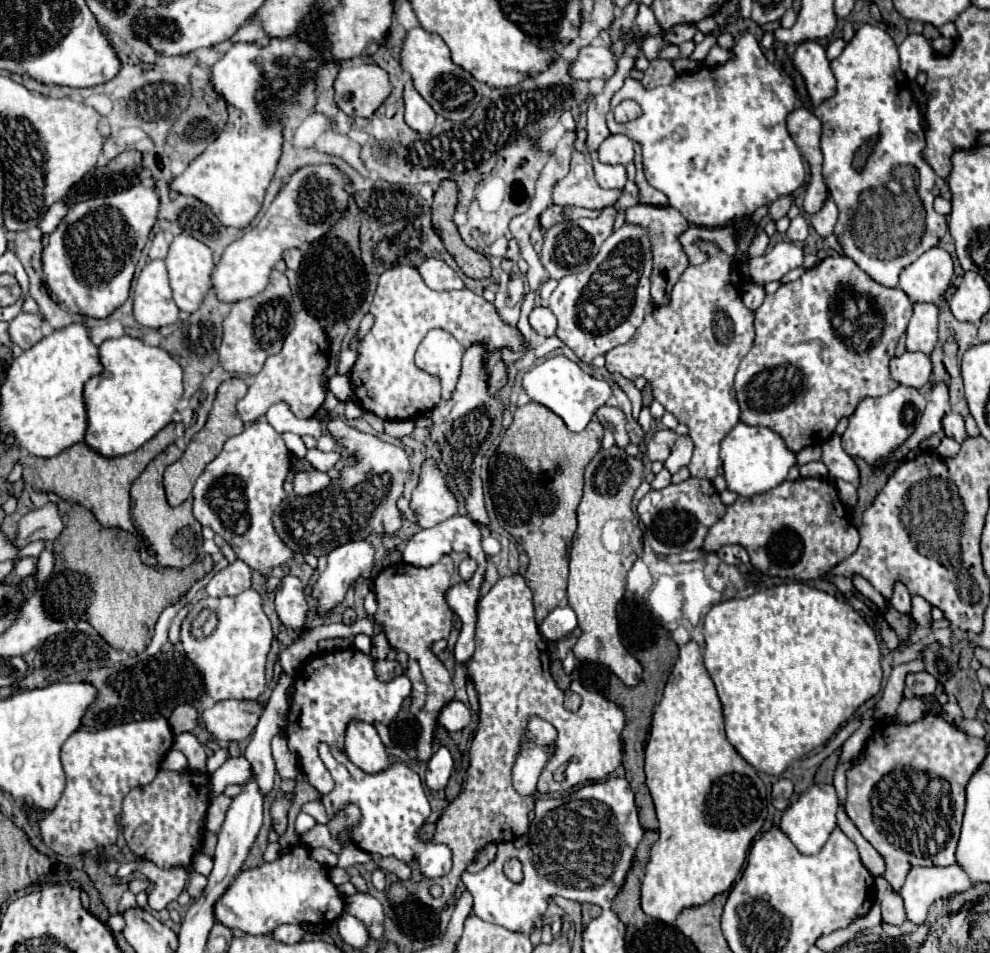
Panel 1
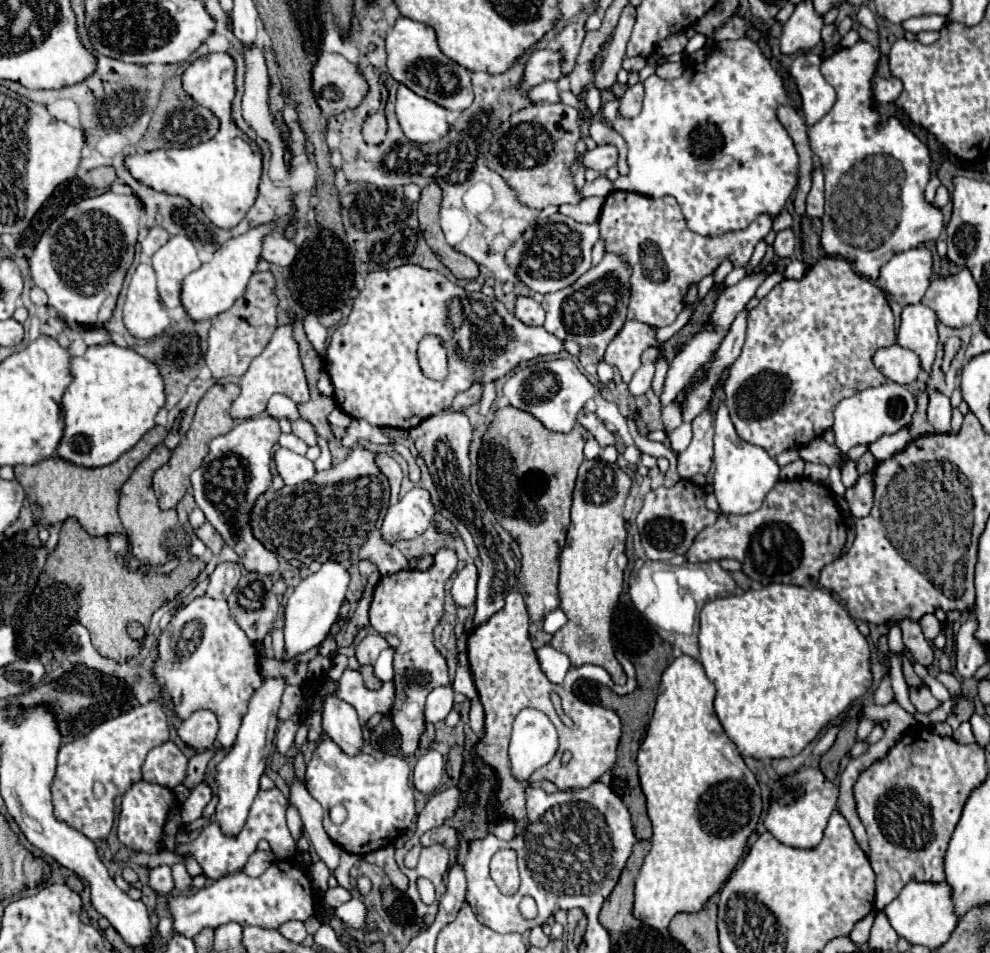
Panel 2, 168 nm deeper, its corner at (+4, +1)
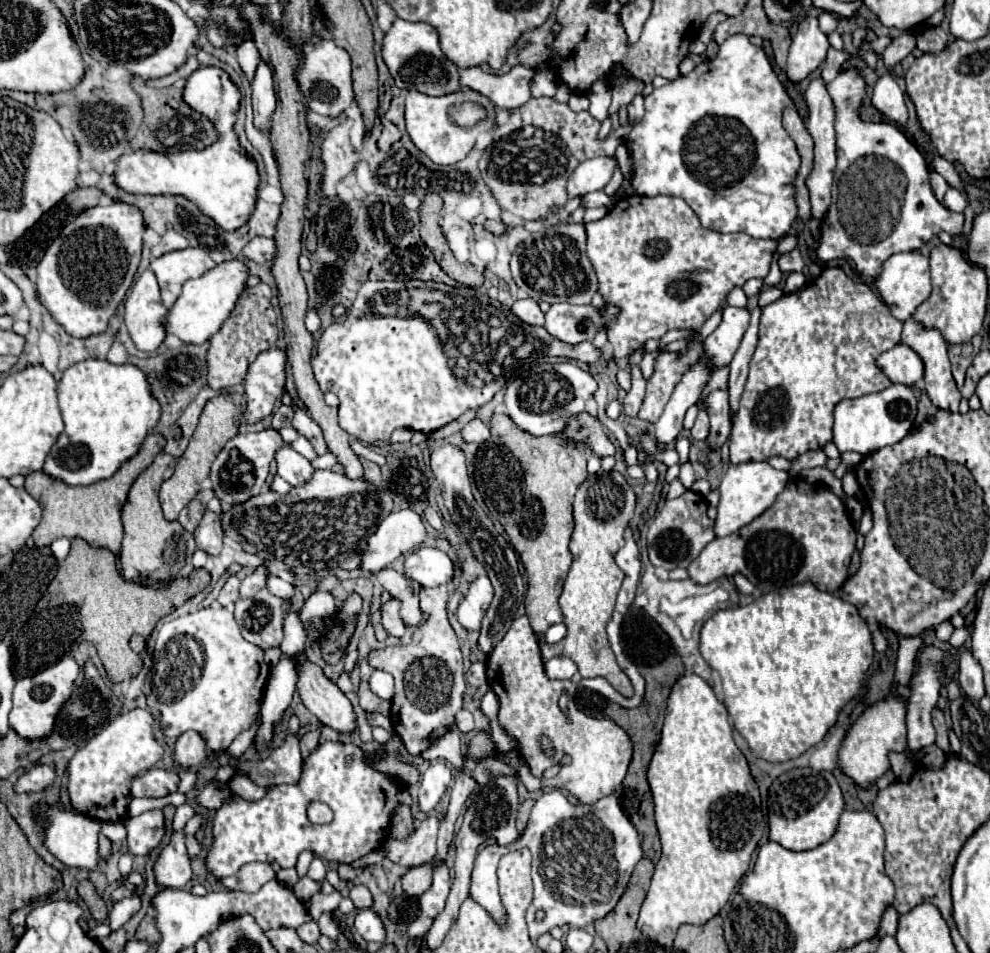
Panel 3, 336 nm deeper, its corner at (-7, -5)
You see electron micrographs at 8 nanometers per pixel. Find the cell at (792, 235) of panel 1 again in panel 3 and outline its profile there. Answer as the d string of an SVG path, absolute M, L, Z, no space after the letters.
M795 248L795 250L791 250L789 254L783 254L781 258L779 258L779 270L781 272L801 272L801 268L803 268L803 258L801 258L801 254L799 254L799 250Z

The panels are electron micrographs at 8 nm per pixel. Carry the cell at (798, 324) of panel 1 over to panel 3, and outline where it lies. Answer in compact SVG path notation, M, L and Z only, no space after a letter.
M825 268L823 274L805 288L765 306L759 326L759 344L751 358L739 410L733 414L729 442L731 462L761 462L771 456L793 460L799 454L819 450L831 442L833 406L841 398L857 398L891 386L891 380L875 366L875 358L901 340L901 326L903 322L889 314L889 308L875 298L875 292L867 284L853 282L841 268Z

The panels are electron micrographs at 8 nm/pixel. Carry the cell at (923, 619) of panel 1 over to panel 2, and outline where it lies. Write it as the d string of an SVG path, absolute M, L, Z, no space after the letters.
M924 614L920 618L920 628L922 628L926 640L934 640L938 636L938 632L942 630L942 624L936 620L934 614Z

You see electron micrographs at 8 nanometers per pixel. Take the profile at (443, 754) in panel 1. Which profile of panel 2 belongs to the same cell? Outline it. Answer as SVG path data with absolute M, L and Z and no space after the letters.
M428 750L414 768L414 786L422 794L434 794L442 782L444 756L438 750Z

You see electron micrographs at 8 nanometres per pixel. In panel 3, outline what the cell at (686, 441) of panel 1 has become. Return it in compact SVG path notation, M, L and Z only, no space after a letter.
M701 406L697 420L695 420L695 426L691 428L691 438L693 440L705 440L707 434L709 434L709 416L707 416L707 408Z

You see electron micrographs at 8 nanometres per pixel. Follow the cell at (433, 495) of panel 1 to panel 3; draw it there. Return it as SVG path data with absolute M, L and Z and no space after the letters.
M413 510L391 512L373 534L367 536L367 548L361 556L361 570L377 574L397 556L411 552L423 544L427 530L423 518Z

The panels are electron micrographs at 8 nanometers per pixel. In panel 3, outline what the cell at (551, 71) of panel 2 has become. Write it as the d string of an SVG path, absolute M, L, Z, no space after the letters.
M521 64L513 66L503 76L489 74L479 66L459 70L459 82L463 88L473 88L481 92L497 108L503 110L513 110L517 106L523 106L531 98L531 88L529 88L531 76L533 70L523 68Z

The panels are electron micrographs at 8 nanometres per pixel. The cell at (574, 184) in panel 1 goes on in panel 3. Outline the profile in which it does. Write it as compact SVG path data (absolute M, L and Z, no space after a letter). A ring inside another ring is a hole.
M531 98L525 106L519 106L509 114L509 120L495 128L493 144L483 152L479 170L485 186L491 190L501 210L521 220L541 220L549 216L551 206L563 206L567 202L565 182L573 172L573 166L587 158L612 157L615 148L625 142L632 124L620 125L603 140L599 139L601 122L589 112L573 112L567 104L559 104L553 98ZM527 178L545 178L541 184L527 182Z

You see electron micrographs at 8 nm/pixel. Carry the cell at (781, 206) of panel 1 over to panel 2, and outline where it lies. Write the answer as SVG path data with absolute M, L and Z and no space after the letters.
M614 190L604 202L598 224L600 236L606 240L606 250L626 256L634 270L628 320L668 326L682 312L682 296L694 280L702 280L726 258L734 266L746 266L750 262L756 242L772 230L772 216L758 216L742 232L706 238L688 230L680 206L672 196L648 198L638 192Z

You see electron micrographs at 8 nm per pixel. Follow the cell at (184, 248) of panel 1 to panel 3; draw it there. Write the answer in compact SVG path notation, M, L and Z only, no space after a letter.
M183 248L175 252L167 252L159 258L153 258L151 270L157 276L161 288L161 300L169 308L181 294L181 286L191 280L203 276L207 270L217 264L209 258L209 254L201 248Z

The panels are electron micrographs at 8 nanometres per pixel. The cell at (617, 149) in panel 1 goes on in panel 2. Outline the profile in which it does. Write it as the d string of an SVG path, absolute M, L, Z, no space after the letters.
M606 144L606 146L596 146L594 150L588 150L586 156L584 156L584 166L586 168L592 168L592 170L598 170L598 172L606 172L608 168L616 166L618 162L618 150L616 146L612 144Z

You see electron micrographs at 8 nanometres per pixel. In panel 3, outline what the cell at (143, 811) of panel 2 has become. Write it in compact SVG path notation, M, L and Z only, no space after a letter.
M149 810L141 816L127 818L127 848L135 856L147 856L163 838L165 824L161 810Z

